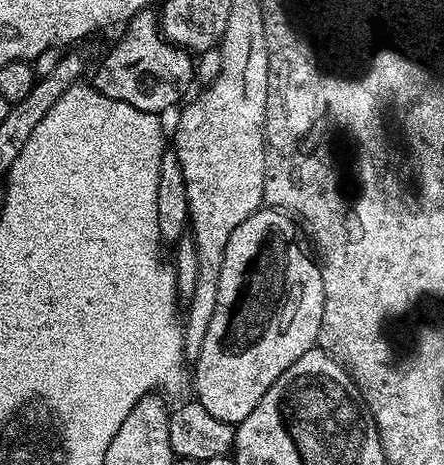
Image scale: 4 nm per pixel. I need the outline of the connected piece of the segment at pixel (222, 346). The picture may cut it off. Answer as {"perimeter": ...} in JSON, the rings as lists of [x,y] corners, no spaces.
{"perimeter":[[[263,207],[233,231],[229,247],[225,247],[225,263],[221,263],[221,283],[217,287],[217,307],[213,319],[209,319],[201,351],[193,361],[194,396],[213,419],[238,426],[253,407],[257,407],[271,384],[320,340],[323,274],[320,266],[303,254],[295,238],[295,229],[297,233],[296,222],[288,214],[275,207]]]}

